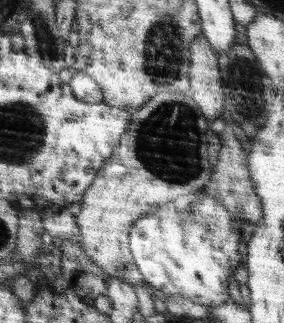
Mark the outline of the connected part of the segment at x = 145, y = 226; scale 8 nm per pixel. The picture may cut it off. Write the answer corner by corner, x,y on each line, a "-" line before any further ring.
198,192
198,196
195,197
199,199
192,202
194,204
190,206
192,212
184,214
192,218
182,218
180,208
174,206
172,202
155,204
151,212
139,218
131,228
129,246
146,282
160,289
162,295
180,295
199,305
218,306
228,300
228,278
240,263
238,262
240,228
229,210
214,197
202,195
202,192

